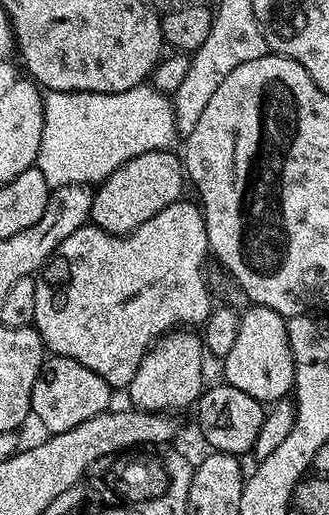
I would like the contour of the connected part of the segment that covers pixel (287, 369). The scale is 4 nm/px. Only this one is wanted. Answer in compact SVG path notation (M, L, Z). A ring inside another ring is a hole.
M250 305L247 308L246 312L244 310L241 312L238 320L236 341L232 349L228 349L228 353L224 356L224 363L226 363L224 379L231 387L248 393L248 397L256 397L263 405L273 405L279 399L287 398L294 389L294 353L288 341L286 319L267 307Z

